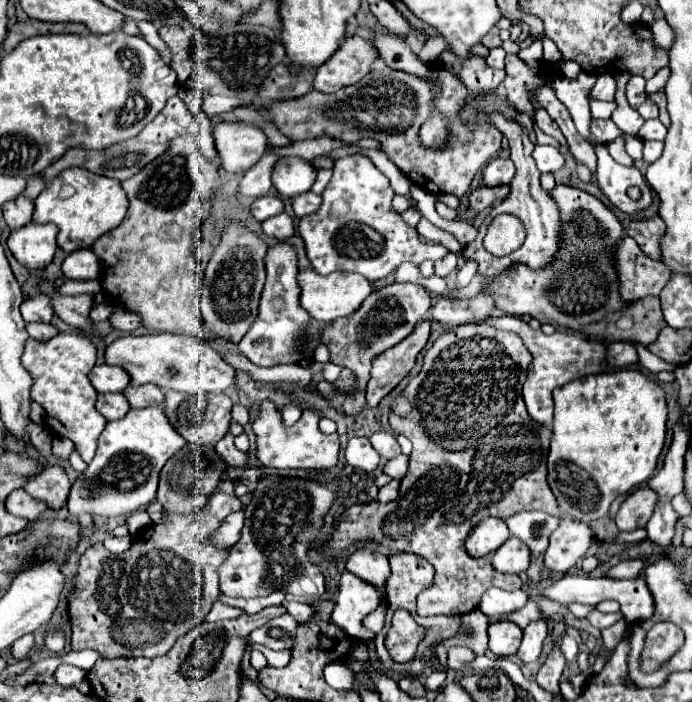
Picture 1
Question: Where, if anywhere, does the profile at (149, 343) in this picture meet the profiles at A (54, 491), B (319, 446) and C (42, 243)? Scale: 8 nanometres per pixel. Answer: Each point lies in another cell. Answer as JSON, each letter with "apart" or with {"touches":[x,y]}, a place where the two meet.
{"A":"apart","B":"apart","C":"apart"}

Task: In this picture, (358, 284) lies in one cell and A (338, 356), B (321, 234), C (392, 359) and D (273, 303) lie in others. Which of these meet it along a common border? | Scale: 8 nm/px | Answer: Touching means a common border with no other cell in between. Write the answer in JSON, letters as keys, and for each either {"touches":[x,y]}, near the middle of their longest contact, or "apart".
{"A":{"touches":[353,311]},"B":{"touches":[342,271]},"C":"apart","D":{"touches":[300,296]}}

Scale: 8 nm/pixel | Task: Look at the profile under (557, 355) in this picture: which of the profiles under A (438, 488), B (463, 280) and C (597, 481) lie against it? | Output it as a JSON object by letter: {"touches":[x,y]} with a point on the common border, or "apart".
{"A":{"touches":[526,371]},"B":"apart","C":{"touches":[566,383]}}

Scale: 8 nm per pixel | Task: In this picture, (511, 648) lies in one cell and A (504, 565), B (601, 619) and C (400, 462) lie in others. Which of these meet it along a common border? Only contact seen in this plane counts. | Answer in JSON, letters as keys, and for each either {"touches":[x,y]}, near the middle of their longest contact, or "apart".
{"A":"apart","B":"apart","C":"apart"}

